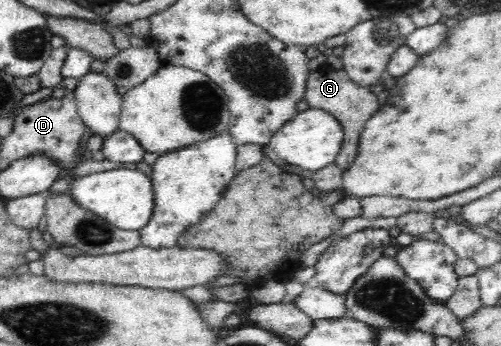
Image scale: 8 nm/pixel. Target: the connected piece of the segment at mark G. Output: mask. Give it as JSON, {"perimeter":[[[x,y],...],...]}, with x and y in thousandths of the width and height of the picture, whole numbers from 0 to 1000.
{"perimeter":[[[659,176],[617,211],[605,286],[617,301],[617,309],[651,321],[669,335],[679,361],[685,364],[685,413],[679,416],[677,442],[667,465],[667,474],[685,491],[709,460],[727,355],[762,306],[756,301],[752,277],[741,266],[737,243],[709,240],[693,220],[693,208],[683,191]]]}

